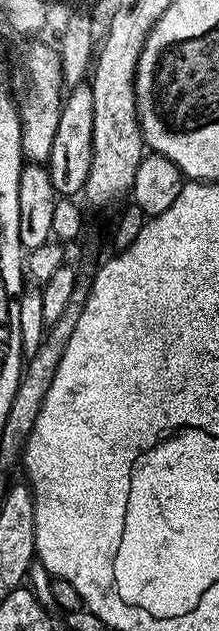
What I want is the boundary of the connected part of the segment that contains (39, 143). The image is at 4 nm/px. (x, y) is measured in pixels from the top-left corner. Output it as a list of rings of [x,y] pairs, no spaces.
[[[37,43],[31,46],[25,57],[25,69],[29,79],[29,95],[21,101],[21,153],[30,163],[48,164],[51,145],[55,145],[55,131],[58,129],[64,83],[59,55],[52,44]]]

